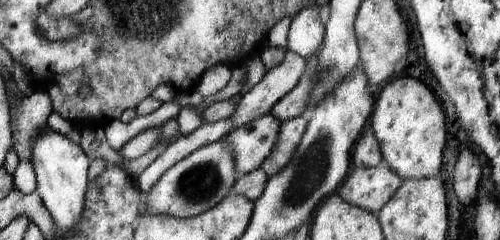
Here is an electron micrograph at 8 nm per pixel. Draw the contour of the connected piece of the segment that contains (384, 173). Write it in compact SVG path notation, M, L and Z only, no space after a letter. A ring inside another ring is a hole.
M382 163L371 168L354 167L337 193L345 202L371 211L377 216L401 183L402 178L387 164Z

